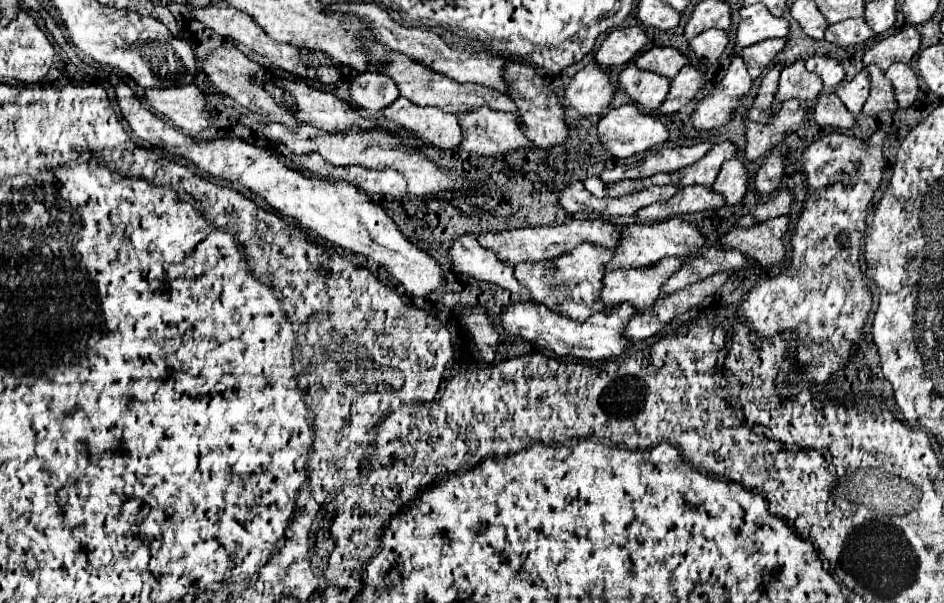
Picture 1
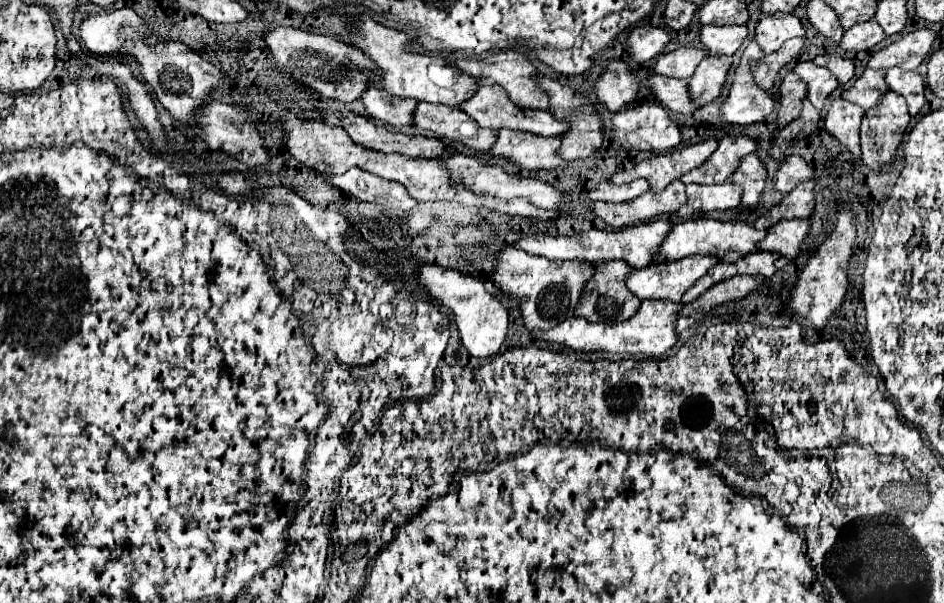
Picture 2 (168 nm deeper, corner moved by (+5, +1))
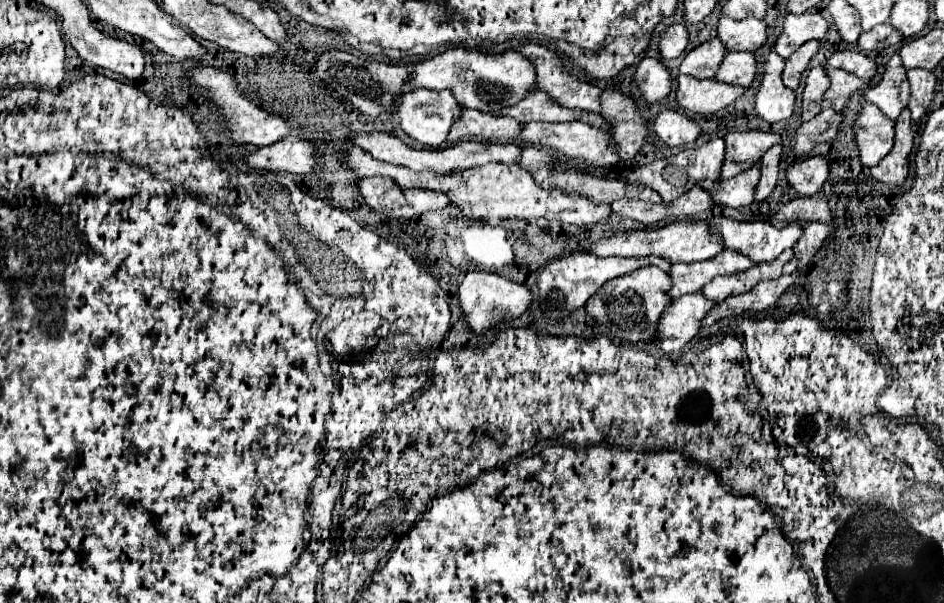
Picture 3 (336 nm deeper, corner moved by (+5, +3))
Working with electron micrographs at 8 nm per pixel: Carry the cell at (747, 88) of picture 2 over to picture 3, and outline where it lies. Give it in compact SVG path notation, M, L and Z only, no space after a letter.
M769 51L763 61L761 85L755 93L755 113L769 123L785 121L795 109L795 91L787 89L781 81L783 57Z

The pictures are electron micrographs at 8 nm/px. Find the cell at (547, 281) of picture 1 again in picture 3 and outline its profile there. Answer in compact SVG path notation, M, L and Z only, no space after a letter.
M641 267L641 271L633 271L633 275L621 275L605 283L605 287L601 287L601 291L587 301L585 311L595 319L597 325L609 327L619 339L627 337L631 343L649 343L655 337L659 315L671 303L665 293L669 287L671 283L665 271L659 267Z

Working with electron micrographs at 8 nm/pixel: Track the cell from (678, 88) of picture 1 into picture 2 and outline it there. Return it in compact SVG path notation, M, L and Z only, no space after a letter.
M707 57L695 69L695 75L689 79L689 93L697 105L707 105L721 95L725 87L727 73L733 65L733 57Z

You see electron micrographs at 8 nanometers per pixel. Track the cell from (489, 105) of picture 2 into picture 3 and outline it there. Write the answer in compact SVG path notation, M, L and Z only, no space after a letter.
M537 89L529 91L529 95L525 95L525 99L521 99L521 103L515 103L513 107L503 107L501 111L495 111L493 115L513 117L519 123L529 123L529 121L543 121L543 123L583 121L583 123L589 123L591 127L597 127L597 129L609 129L607 121L599 113L559 107L543 91L537 91Z

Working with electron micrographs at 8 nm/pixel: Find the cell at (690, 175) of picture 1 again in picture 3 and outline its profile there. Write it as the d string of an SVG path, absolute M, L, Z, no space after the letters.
M743 131L743 133L729 133L725 137L725 161L721 167L719 181L739 175L741 171L755 165L761 155L781 141L775 133L765 131Z

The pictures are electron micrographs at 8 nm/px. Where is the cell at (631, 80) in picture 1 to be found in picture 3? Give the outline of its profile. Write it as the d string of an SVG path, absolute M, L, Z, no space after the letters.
M679 75L675 79L677 105L691 113L715 113L731 105L739 95L743 95L743 87L717 83L713 79L693 79L689 75Z

